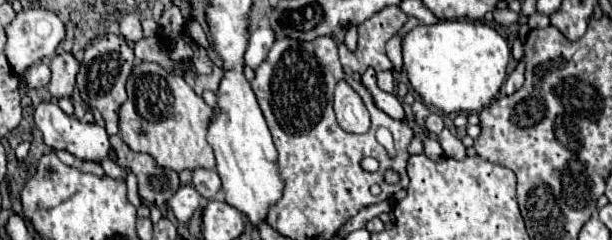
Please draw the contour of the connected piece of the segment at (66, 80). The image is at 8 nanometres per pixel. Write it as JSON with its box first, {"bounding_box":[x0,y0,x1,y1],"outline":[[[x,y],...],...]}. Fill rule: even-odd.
{"bounding_box":[48,52,80,100],"outline":[[[68,52],[56,54],[50,62],[50,70],[52,70],[52,80],[48,84],[48,92],[52,94],[52,98],[56,100],[70,98],[76,86],[76,74],[80,70],[80,62]]]}

